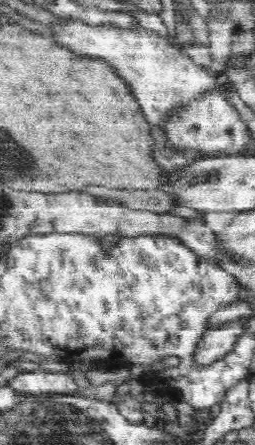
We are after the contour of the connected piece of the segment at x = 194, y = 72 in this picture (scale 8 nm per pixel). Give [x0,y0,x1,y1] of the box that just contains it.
[52,21,223,128]

